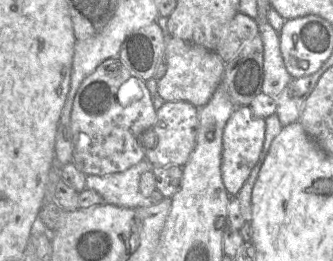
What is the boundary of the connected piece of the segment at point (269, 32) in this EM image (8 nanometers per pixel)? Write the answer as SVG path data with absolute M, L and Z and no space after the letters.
M268 21L259 23L258 31L263 42L262 92L276 99L293 77L287 71L280 51L280 34Z

